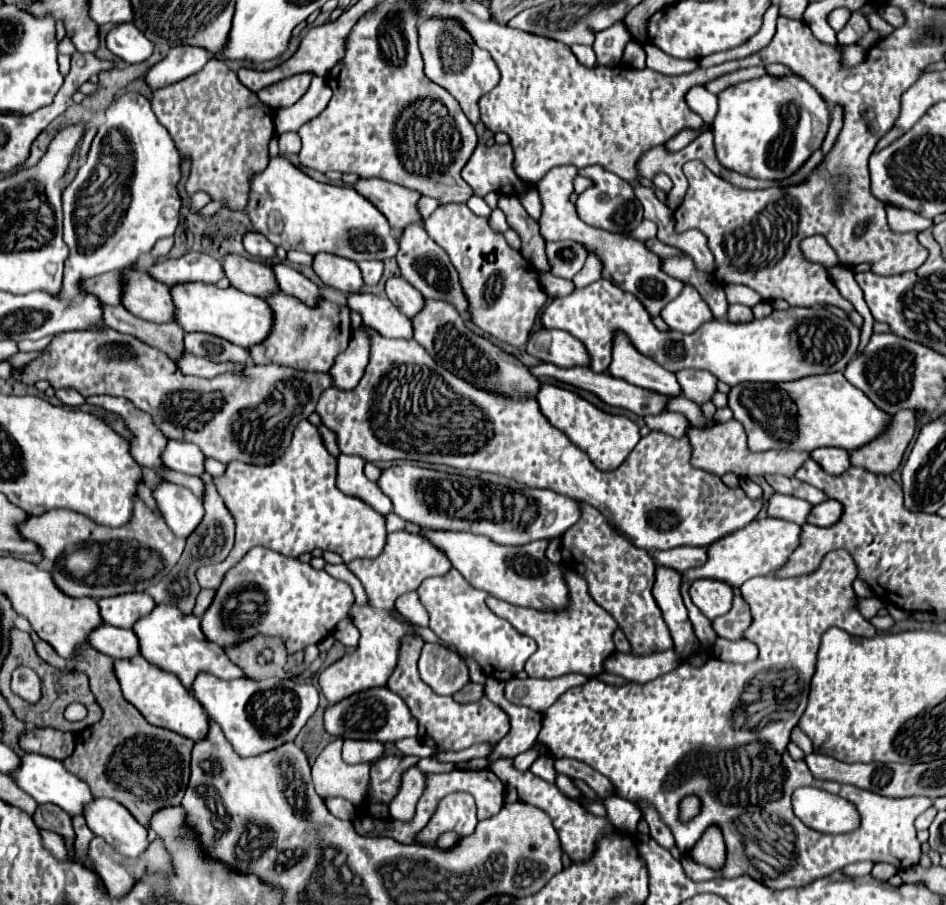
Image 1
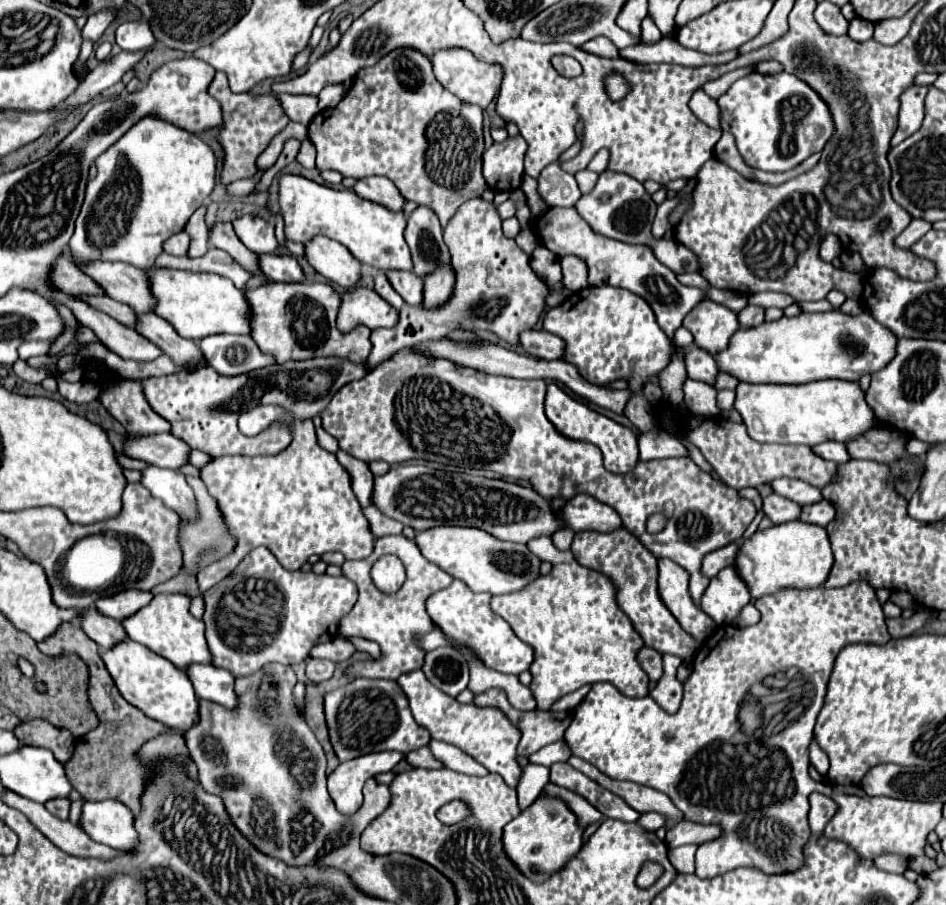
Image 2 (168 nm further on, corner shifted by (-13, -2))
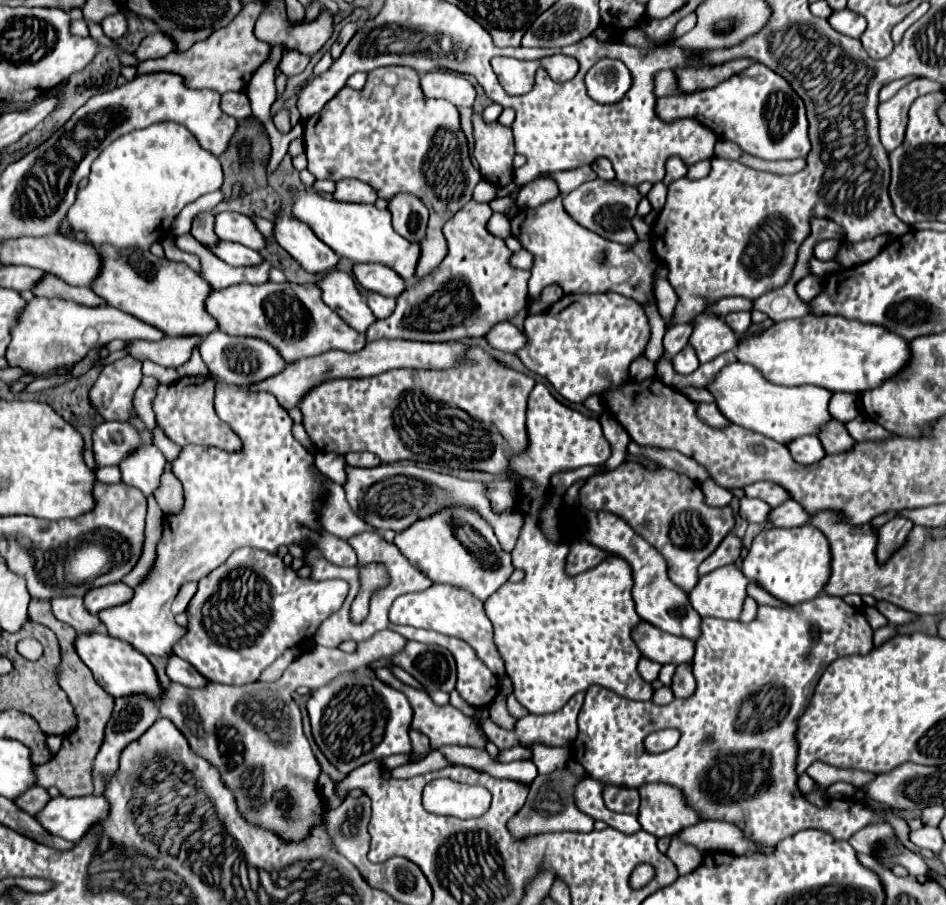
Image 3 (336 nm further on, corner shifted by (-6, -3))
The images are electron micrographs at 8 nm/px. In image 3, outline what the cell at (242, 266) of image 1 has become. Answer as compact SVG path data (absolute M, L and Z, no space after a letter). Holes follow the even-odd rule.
M200 213L200 215L196 215L190 233L192 233L194 239L198 239L204 245L216 243L218 237L214 233L214 215L212 213Z

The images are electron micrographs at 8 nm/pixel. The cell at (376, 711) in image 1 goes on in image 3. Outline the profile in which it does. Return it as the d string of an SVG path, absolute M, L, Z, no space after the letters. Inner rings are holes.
M370 667L342 673L330 683L318 687L310 693L306 707L316 745L326 755L326 759L344 775L386 755L412 753L412 743L408 737L412 707L404 693L384 685Z

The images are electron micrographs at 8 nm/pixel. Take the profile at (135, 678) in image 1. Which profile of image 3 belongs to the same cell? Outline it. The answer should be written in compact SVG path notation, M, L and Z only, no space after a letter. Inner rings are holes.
M90 631L90 633L78 633L74 639L74 647L76 653L80 655L80 659L90 667L90 671L94 673L94 679L104 687L104 691L108 691L112 697L120 697L120 695L132 695L132 691L152 691L152 695L160 697L160 683L156 677L154 667L150 665L150 661L136 651L130 643L114 639L110 635L102 635L98 631Z

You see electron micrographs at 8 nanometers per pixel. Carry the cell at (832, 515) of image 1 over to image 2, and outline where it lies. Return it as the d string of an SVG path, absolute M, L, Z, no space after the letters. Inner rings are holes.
M823 500L823 502L811 504L811 506L803 506L803 514L799 520L825 528L833 518L835 518L835 506L831 506L831 502L827 502L827 500Z

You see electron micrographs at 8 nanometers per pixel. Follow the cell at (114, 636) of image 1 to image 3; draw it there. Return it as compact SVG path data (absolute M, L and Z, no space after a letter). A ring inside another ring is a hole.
M56 597L50 599L54 617L60 619L62 623L68 623L74 627L78 633L86 631L96 631L100 625L100 619L96 615L90 615L82 603L82 597Z

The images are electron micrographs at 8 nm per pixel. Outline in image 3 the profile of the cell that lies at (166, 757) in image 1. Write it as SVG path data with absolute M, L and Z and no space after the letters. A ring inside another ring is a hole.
M30 599L30 607L28 607L28 617L36 623L46 625L48 629L52 629L58 637L60 643L60 667L58 667L58 685L66 691L78 725L72 733L68 733L62 741L60 751L44 765L36 765L34 767L34 775L36 775L36 785L48 789L48 787L58 787L58 791L66 797L82 797L90 793L90 771L92 771L92 761L96 757L96 751L100 749L100 743L104 739L104 723L108 723L108 715L112 715L112 697L96 683L96 679L92 677L92 671L80 661L80 657L76 655L74 649L74 637L76 631L72 627L68 627L66 623L60 623L50 609L50 603L44 599Z

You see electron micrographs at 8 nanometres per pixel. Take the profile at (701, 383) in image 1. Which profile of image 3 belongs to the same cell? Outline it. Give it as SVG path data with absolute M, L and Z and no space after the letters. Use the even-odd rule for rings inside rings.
M686 345L680 353L676 353L676 355L674 355L672 365L674 365L674 369L676 369L680 375L688 375L688 373L696 371L700 363L698 363L696 351L694 351L690 345Z

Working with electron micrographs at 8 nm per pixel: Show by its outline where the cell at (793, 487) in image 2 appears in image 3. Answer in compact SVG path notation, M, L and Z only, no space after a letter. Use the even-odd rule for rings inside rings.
M760 481L760 483L746 485L744 487L744 495L746 497L762 499L770 507L776 507L776 505L780 505L780 503L784 503L788 499L788 493L782 487L776 487L774 483L768 483L768 481Z

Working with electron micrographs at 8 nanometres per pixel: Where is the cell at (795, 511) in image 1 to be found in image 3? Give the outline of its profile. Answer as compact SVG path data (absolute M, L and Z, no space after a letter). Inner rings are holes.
M740 499L740 511L738 515L746 519L748 523L766 523L768 521L768 505L764 505L760 499Z

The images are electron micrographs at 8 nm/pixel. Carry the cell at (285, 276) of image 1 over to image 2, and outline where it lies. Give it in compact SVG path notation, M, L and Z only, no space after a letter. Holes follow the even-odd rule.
M263 254L259 256L261 270L273 282L305 282L305 274L293 256L279 256L279 254Z

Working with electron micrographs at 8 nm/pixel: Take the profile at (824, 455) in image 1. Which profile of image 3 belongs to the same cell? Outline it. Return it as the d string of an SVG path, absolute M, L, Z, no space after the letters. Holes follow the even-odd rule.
M804 435L794 441L790 441L788 451L792 453L794 461L800 465L812 465L824 457L824 449L820 447L820 441L814 439L814 435Z

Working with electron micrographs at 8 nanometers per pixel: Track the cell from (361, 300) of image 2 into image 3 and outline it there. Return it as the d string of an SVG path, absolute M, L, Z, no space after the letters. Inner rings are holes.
M332 269L322 277L318 287L322 291L322 301L332 311L336 311L352 329L366 331L366 327L376 321L348 273Z

